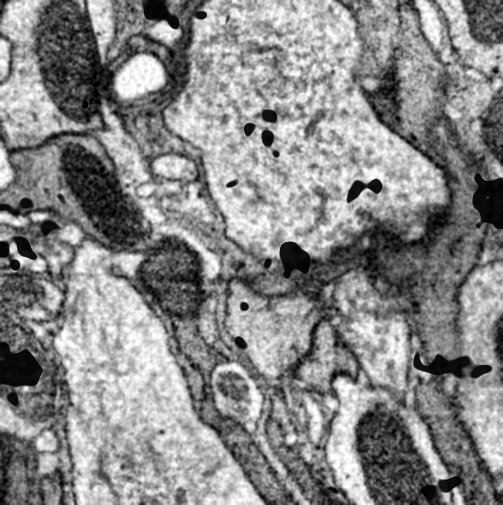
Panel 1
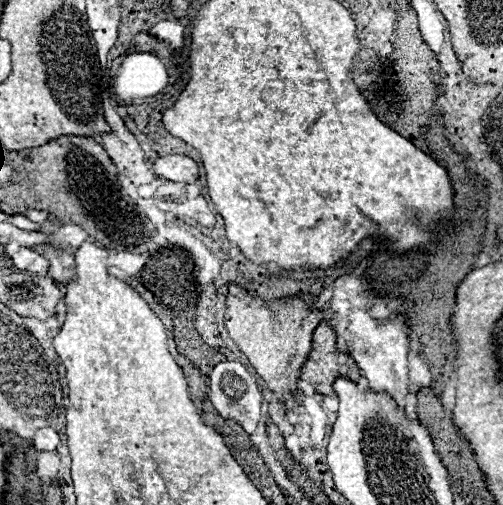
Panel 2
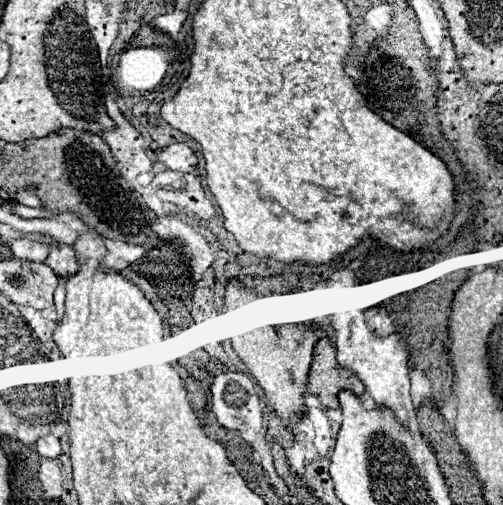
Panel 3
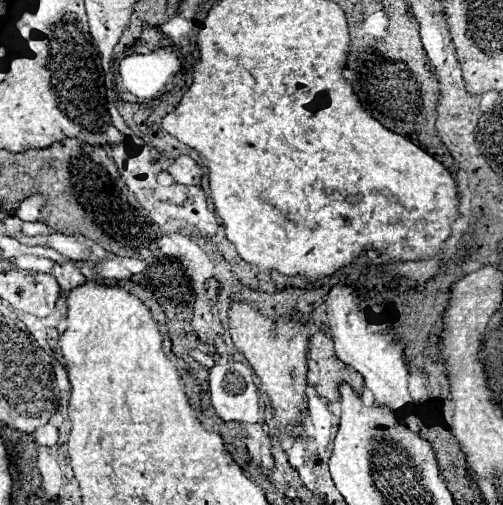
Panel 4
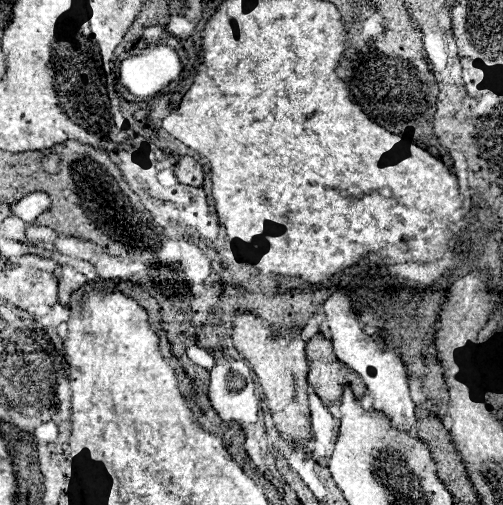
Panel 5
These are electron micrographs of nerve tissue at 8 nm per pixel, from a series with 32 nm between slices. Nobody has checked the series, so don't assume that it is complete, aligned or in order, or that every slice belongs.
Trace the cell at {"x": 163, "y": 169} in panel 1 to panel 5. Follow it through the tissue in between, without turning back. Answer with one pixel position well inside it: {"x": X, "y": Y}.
{"x": 189, "y": 172}

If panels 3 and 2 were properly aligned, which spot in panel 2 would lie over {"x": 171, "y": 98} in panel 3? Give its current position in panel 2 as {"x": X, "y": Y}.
{"x": 173, "y": 107}

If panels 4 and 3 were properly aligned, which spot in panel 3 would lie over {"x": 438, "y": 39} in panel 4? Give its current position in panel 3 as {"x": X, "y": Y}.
{"x": 437, "y": 34}

